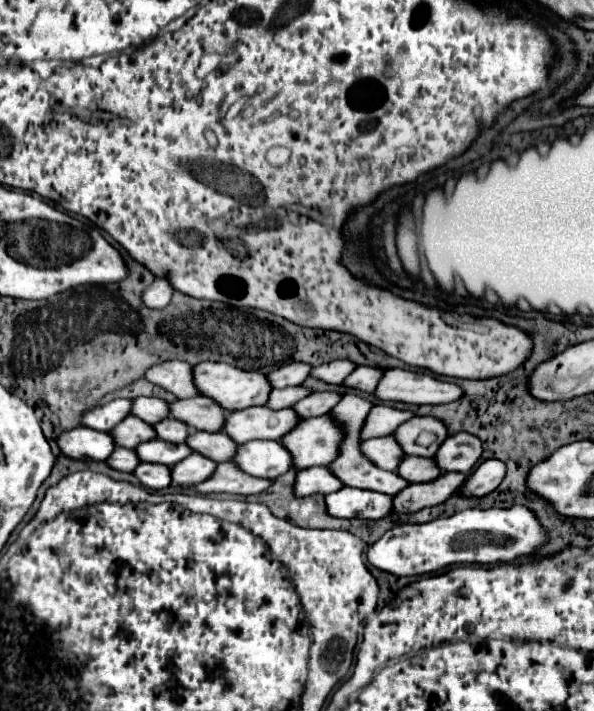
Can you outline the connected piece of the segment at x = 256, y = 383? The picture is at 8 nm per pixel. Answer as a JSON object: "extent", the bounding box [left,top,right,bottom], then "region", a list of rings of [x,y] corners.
{"extent":[193,362,271,412],"region":[[[201,362],[193,366],[193,384],[197,384],[197,392],[201,396],[215,400],[227,412],[243,410],[249,406],[263,406],[267,404],[267,398],[271,392],[271,384],[267,382],[263,374],[245,372],[245,370],[239,370],[229,364],[221,364],[221,362]]]}

